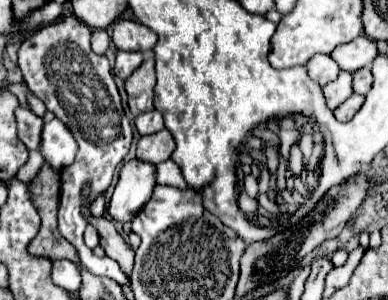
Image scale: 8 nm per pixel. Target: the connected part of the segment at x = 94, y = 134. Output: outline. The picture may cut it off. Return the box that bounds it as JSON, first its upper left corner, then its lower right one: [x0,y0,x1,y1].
[18,16,132,284]

